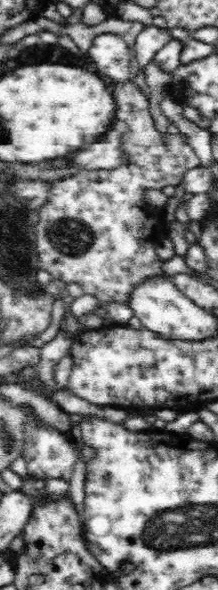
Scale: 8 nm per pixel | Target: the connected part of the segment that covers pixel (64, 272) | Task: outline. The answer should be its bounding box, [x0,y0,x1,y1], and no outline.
[36,82,200,305]

